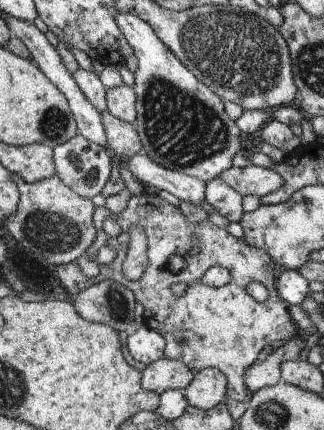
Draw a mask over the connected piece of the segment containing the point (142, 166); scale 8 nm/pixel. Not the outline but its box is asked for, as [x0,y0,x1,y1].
[123,154,206,208]

